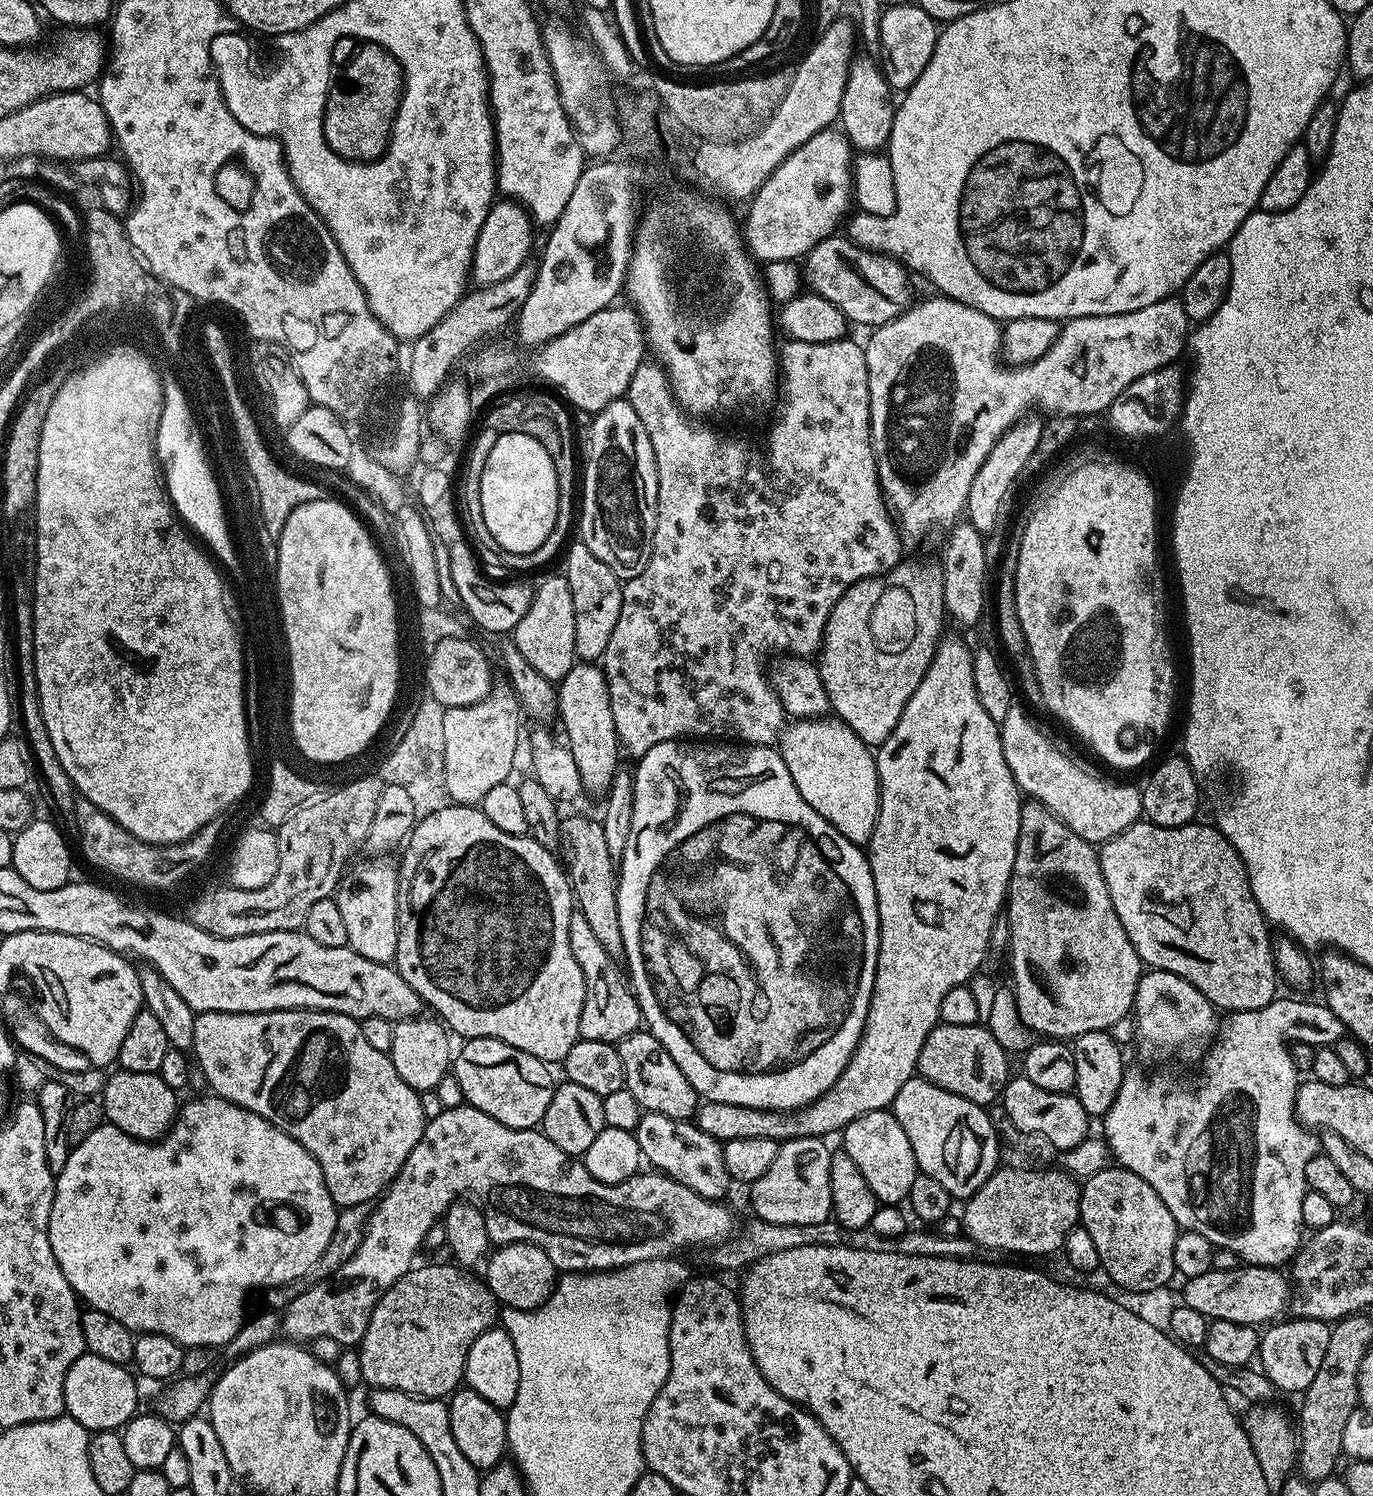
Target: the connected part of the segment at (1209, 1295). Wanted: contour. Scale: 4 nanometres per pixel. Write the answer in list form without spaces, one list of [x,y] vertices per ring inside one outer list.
[[[1257,1264],[1241,1266],[1234,1270],[1213,1268],[1206,1274],[1198,1274],[1198,1278],[1187,1278],[1183,1281],[1182,1303],[1190,1306],[1190,1310],[1198,1310],[1198,1314],[1208,1317],[1209,1321],[1225,1320],[1264,1326],[1283,1317],[1289,1307],[1290,1280],[1282,1273],[1283,1271],[1263,1268]]]

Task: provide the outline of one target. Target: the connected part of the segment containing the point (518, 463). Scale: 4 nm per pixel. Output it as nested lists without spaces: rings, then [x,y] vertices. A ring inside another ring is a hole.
[[[517,432],[499,433],[497,442],[487,455],[480,479],[480,501],[482,502],[482,518],[486,522],[486,530],[498,542],[501,550],[510,550],[510,554],[530,554],[537,550],[550,538],[558,518],[558,474],[554,474],[554,462],[549,448],[542,446],[538,438],[530,438],[530,434]]]

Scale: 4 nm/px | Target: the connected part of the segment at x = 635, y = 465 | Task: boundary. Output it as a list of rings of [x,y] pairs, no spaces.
[[[627,398],[610,402],[602,411],[591,417],[592,429],[588,432],[588,457],[582,460],[582,500],[584,505],[578,508],[579,539],[614,574],[621,582],[630,578],[638,578],[642,570],[646,570],[646,562],[650,562],[652,539],[656,525],[656,503],[658,502],[658,474],[654,462],[654,446],[650,446],[650,434],[646,434],[646,426],[642,426],[642,418],[630,406]]]

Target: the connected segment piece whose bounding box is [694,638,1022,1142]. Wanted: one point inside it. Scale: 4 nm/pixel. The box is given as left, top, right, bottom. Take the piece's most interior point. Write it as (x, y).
(942, 854)

